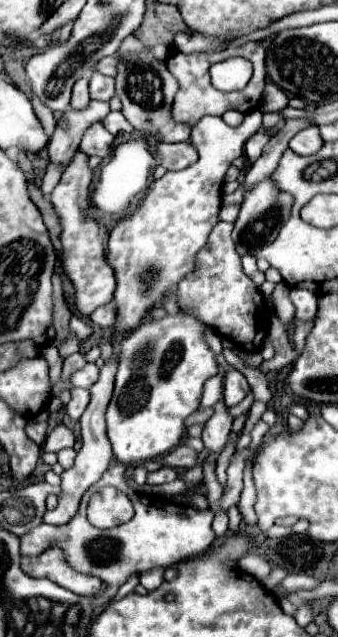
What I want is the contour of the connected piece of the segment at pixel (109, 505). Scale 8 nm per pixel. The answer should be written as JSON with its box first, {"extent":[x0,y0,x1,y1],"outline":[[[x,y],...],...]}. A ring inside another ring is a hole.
{"extent":[87,487,133,529],"outline":[[[103,487],[91,495],[87,517],[91,525],[109,529],[127,523],[133,517],[133,507],[125,493],[117,491],[115,487]]]}

